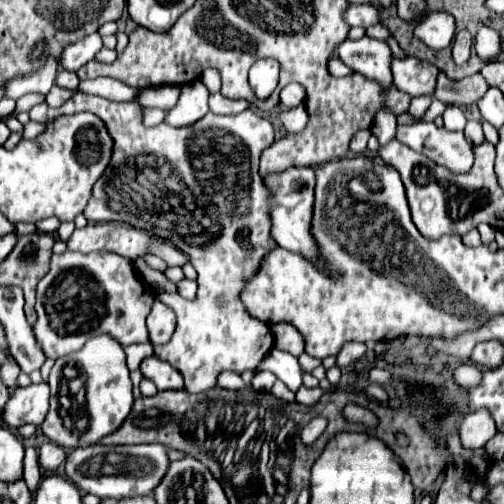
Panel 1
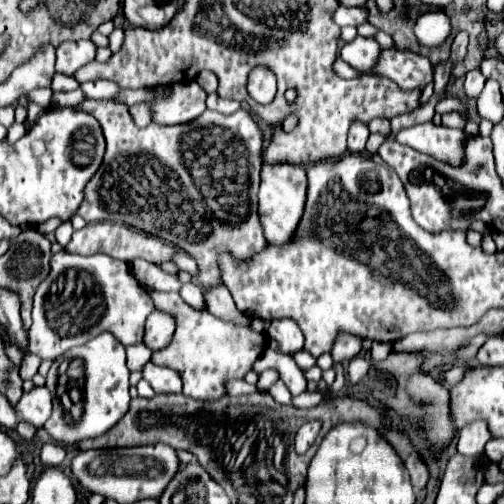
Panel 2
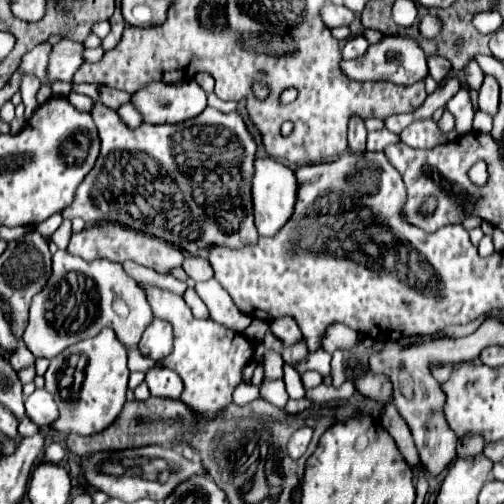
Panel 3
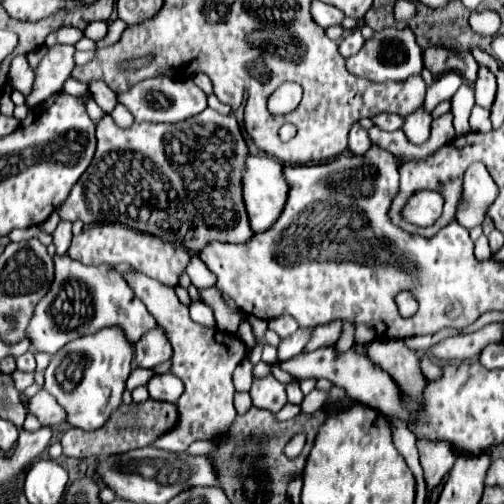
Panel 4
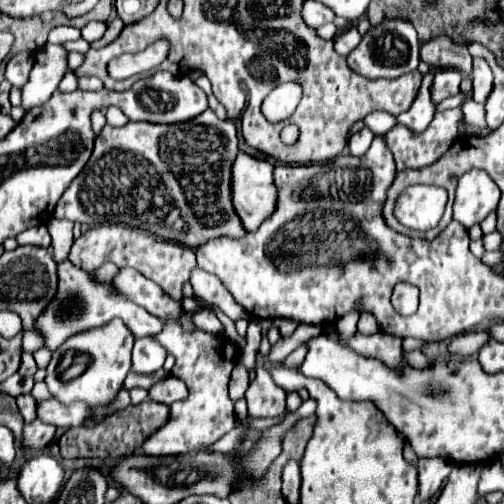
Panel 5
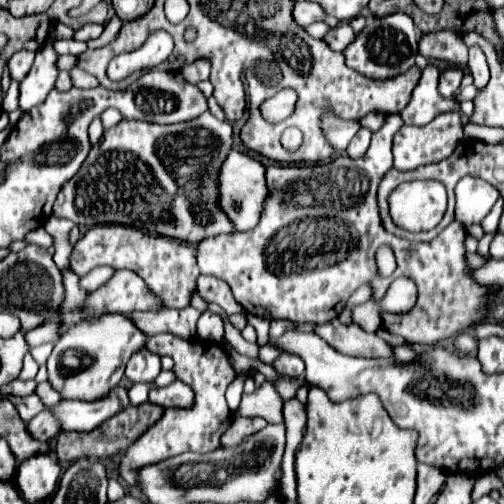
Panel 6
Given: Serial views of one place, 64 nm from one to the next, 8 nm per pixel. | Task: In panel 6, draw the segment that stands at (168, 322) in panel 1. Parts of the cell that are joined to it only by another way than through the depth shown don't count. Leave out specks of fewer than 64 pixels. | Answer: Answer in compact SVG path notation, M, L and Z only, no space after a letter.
M146 348L136 352L126 366L126 378L130 382L150 382L152 384L158 374L160 374L160 356L148 352Z

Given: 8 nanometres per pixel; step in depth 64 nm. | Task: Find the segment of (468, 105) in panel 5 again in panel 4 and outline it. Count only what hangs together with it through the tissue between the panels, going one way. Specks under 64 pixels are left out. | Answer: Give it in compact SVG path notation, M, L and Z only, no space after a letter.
M474 106L470 110L470 128L474 132L490 132L492 130L492 126L490 126L490 112L486 108Z

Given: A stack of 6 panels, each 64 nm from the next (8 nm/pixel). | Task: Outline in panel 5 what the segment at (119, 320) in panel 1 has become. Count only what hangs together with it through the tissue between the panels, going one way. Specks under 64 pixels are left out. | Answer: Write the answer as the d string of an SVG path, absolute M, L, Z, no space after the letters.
M70 260L58 264L58 278L60 278L58 280L58 294L36 322L40 332L44 334L46 348L50 348L50 350L56 350L68 336L72 336L76 332L82 332L82 330L102 326L102 324L110 322L112 318L122 318L124 324L132 330L132 334L136 338L154 336L164 328L164 320L160 320L158 316L146 312L144 308L128 302L126 298L116 296L110 290L110 284L94 282L90 272L84 272L84 270L76 268L76 266L72 266Z

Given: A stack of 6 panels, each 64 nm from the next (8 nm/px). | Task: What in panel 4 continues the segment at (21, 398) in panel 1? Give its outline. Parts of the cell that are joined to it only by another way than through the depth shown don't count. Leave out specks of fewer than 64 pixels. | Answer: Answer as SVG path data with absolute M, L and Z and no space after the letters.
M40 390L34 398L30 398L28 408L40 420L42 426L60 426L60 424L64 424L64 416L66 416L64 408L60 408L60 404L56 404L52 394L48 394L46 390Z

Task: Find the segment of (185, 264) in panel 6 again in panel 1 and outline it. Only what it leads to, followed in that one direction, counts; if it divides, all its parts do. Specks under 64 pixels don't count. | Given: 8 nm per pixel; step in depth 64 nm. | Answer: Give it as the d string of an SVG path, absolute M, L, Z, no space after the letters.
M124 222L88 224L82 230L74 230L74 234L70 236L66 244L68 244L68 250L76 250L84 254L90 254L96 250L108 250L108 252L116 252L118 256L124 256L130 260L150 254L148 232L132 228Z

